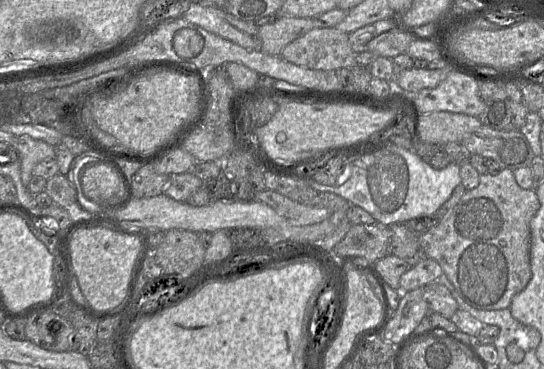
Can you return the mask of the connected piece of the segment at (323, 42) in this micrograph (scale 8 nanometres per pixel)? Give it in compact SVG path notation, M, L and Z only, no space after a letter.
M336 27L313 28L304 35L290 42L280 56L296 65L315 70L336 71L341 68L351 68L353 65L369 67L376 56L370 51L355 53L350 45L349 34Z

